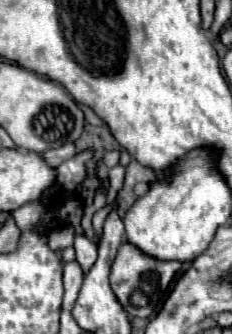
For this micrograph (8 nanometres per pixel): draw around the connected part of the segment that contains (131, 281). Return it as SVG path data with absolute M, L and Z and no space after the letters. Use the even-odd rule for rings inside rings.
M123 244L119 248L119 254L111 266L111 288L117 294L119 302L123 304L123 308L137 318L153 318L157 314L157 310L161 310L165 298L169 296L169 288L171 282L175 280L175 276L181 272L183 264L181 262L161 262L155 260L151 256L145 256L143 252L139 252L135 246L131 244Z

